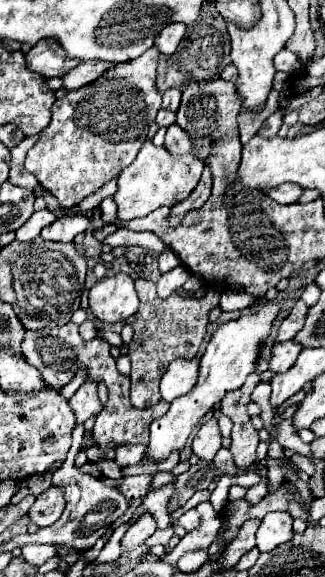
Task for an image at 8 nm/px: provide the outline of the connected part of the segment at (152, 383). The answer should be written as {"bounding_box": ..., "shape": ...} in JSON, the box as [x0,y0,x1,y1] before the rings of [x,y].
{"bounding_box":[128,277,220,409],"shape":[[[144,277],[136,279],[136,291],[140,297],[140,309],[134,315],[134,339],[128,345],[128,357],[132,361],[132,391],[130,391],[130,401],[136,409],[146,409],[152,407],[160,401],[158,393],[158,383],[174,359],[192,359],[204,339],[206,325],[208,325],[208,313],[218,305],[220,293],[210,289],[204,297],[194,299],[194,297],[182,297],[180,293],[172,293],[166,299],[160,299],[156,295],[156,285]]]}

